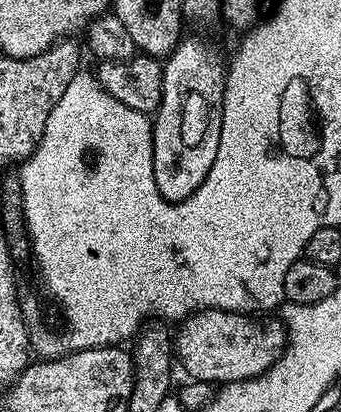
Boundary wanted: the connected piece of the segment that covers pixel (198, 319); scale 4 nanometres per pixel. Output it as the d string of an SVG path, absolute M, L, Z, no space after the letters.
M197 310L182 319L173 334L173 354L187 369L186 377L197 382L226 384L244 382L263 374L283 354L287 345L284 323L266 322L266 317L237 314L234 310Z

